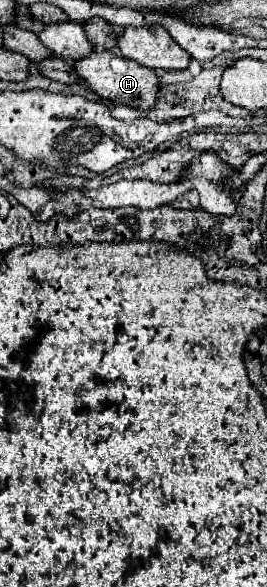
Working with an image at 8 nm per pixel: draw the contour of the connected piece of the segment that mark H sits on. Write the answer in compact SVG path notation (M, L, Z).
M93 51L89 57L75 61L77 75L87 81L87 85L103 99L115 105L129 105L133 109L153 109L159 93L159 77L153 69L139 65L137 61L119 57L113 51Z

